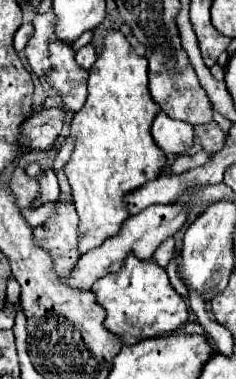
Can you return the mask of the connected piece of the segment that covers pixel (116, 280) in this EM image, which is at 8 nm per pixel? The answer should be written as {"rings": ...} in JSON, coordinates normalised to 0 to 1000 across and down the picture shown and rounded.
{"rings":[[[547,670],[496,723],[462,723],[403,744],[394,770],[411,797],[453,818],[445,860],[530,908],[572,908],[606,892],[758,871],[801,844],[801,813],[784,792],[733,765],[708,718],[657,686],[589,686]]]}

